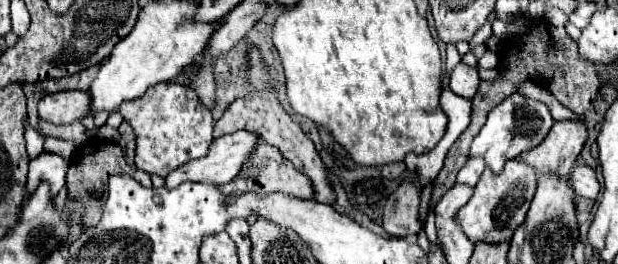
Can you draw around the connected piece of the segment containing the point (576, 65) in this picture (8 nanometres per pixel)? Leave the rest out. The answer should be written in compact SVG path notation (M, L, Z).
M537 19L537 21L529 21L527 25L527 33L517 35L515 41L507 41L505 39L499 43L499 47L507 47L507 49L499 49L497 57L499 57L499 77L495 81L481 81L477 95L473 97L471 103L471 123L469 127L459 135L459 139L453 143L453 147L449 149L447 157L445 157L445 165L441 169L441 173L437 175L437 179L433 181L433 191L431 191L431 207L435 207L439 203L439 199L453 187L455 177L459 173L459 169L467 163L467 153L471 147L471 141L475 139L475 135L479 133L479 129L485 125L487 113L499 105L505 97L513 95L521 83L525 81L539 81L541 87L545 87L563 107L567 107L569 111L583 115L585 111L591 109L591 101L597 95L599 89L599 75L595 71L593 65L587 65L587 61L583 61L583 57L579 57L577 51L577 41L573 41L565 27L555 27L545 19Z

